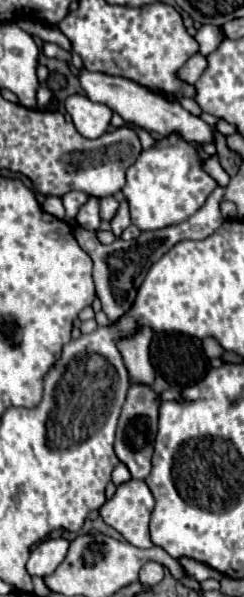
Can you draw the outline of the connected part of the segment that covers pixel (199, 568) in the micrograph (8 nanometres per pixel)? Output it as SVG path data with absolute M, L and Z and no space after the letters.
M183 557L179 559L181 565L185 567L185 571L189 571L189 575L193 575L197 581L205 581L205 579L221 579L223 575L219 571L213 571L211 567L205 567L205 563L201 561L195 561L195 559L189 559L189 557Z

